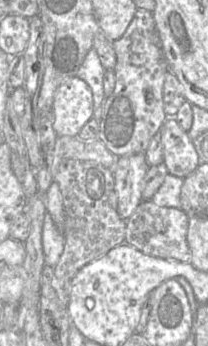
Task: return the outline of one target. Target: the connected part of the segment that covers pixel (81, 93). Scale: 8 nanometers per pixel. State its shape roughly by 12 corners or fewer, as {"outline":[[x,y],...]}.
{"outline":[[69,77],[52,111],[58,137],[78,136],[94,118],[91,88]]}

